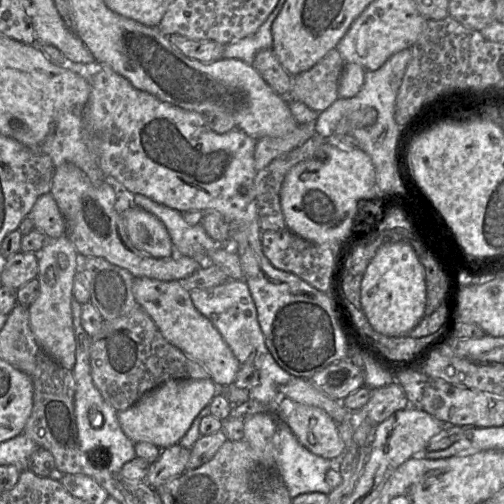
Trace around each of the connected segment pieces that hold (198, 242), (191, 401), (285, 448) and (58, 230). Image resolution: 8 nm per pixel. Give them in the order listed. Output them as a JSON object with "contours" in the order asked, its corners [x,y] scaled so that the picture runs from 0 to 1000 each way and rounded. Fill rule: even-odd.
{"contours":[[[[280,385],[264,387],[262,407],[308,427],[325,444],[339,472],[345,504],[377,510],[389,516],[399,530],[419,522],[411,498],[444,486],[421,474],[399,442],[379,448],[367,440],[359,421]]],[[[339,752],[288,780],[264,806],[234,817],[246,859],[262,877],[294,877],[319,891],[343,885],[363,869],[385,831],[435,778],[417,752]]],[[[552,833],[544,881],[552,891],[548,937],[575,986],[615,976],[653,980],[645,940],[663,915],[625,903],[599,885],[569,841]]],[[[99,381],[73,395],[56,431],[95,476],[111,476],[129,466],[129,437]]]]}

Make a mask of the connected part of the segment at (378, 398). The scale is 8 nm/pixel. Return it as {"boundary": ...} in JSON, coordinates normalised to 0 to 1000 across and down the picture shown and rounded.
{"boundary":[[[784,756],[772,764],[736,774],[730,798],[718,808],[738,843],[750,843],[780,819],[813,808],[796,764]]]}

